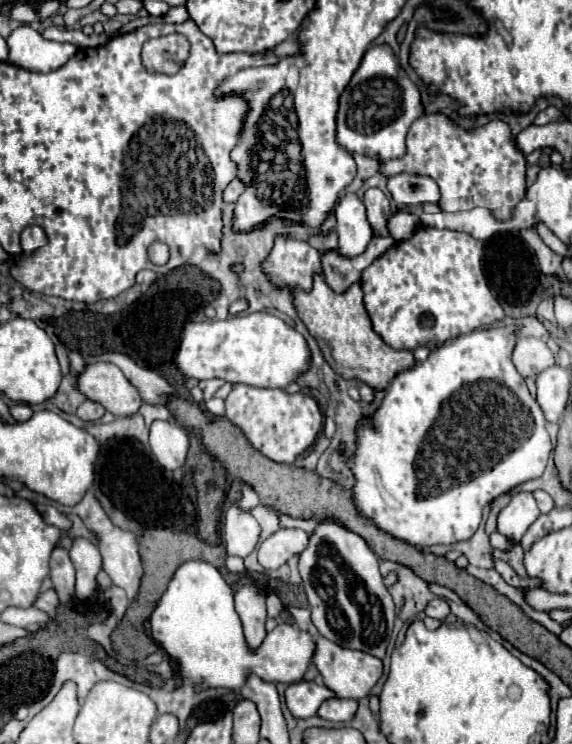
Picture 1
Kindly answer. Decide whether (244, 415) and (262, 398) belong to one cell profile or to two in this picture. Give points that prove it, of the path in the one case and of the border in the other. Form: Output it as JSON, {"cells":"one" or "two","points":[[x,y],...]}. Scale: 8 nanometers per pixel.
{"cells":"one","points":[[251,407]]}

